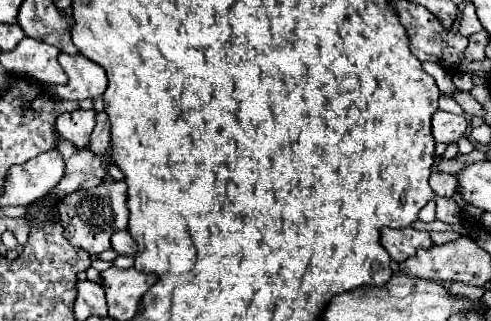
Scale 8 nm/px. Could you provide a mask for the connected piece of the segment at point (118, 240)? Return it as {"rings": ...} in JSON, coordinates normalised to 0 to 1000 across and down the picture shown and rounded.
{"rings":[[[240,720],[228,732],[228,776],[236,782],[236,794],[269,801],[277,788],[277,757],[261,720]]]}

